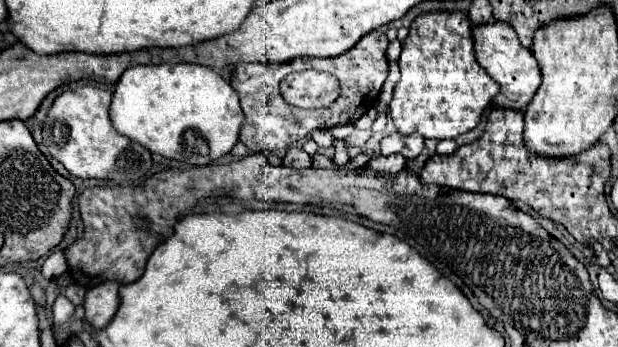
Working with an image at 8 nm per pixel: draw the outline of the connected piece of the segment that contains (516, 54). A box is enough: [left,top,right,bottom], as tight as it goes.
[474,22,540,110]

